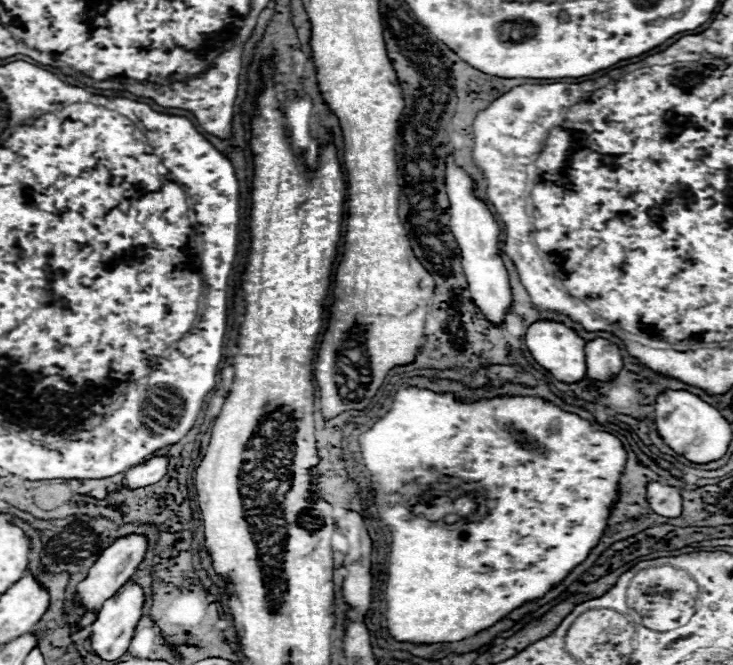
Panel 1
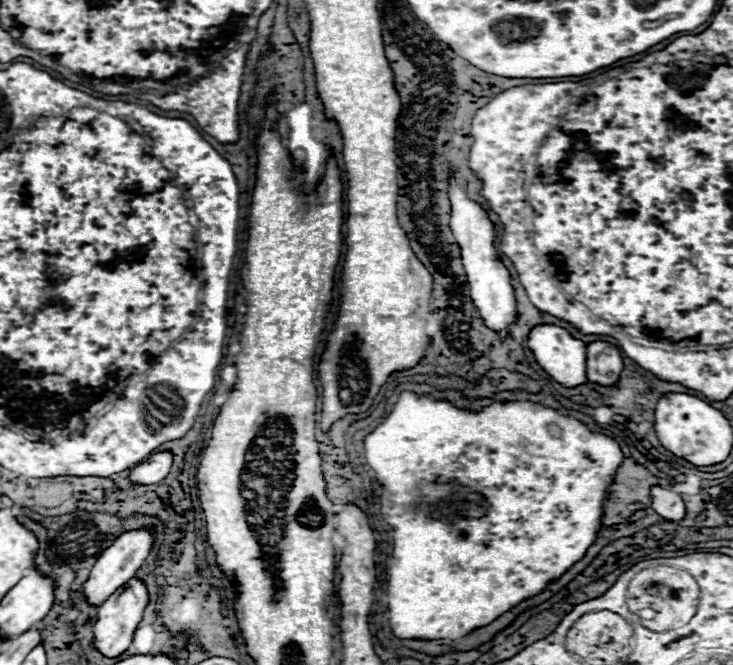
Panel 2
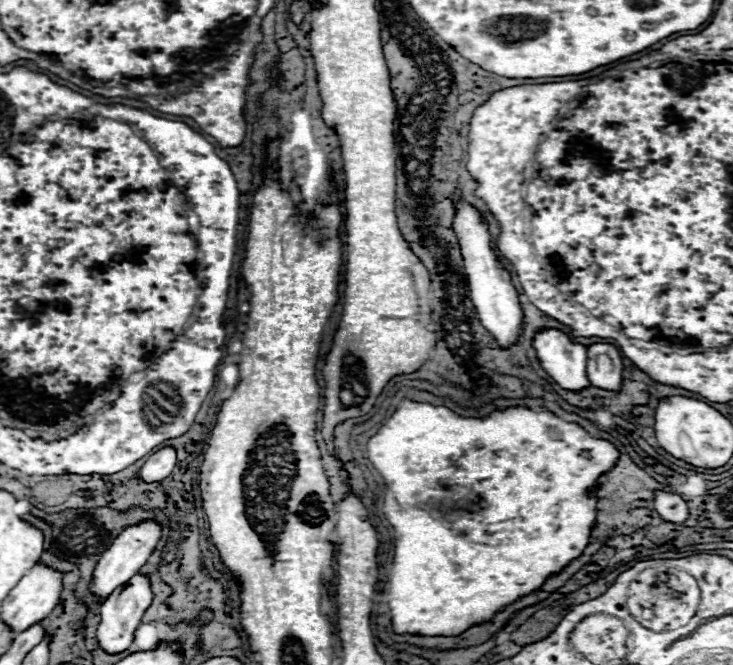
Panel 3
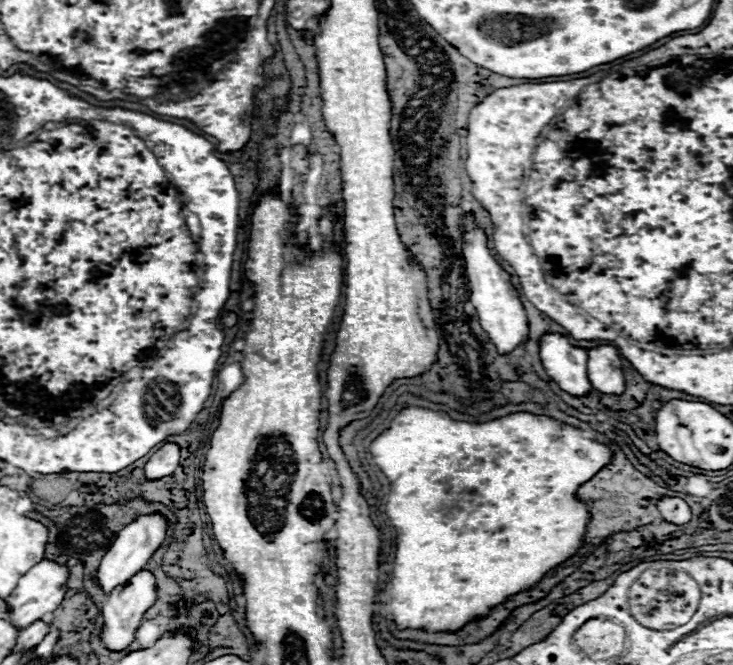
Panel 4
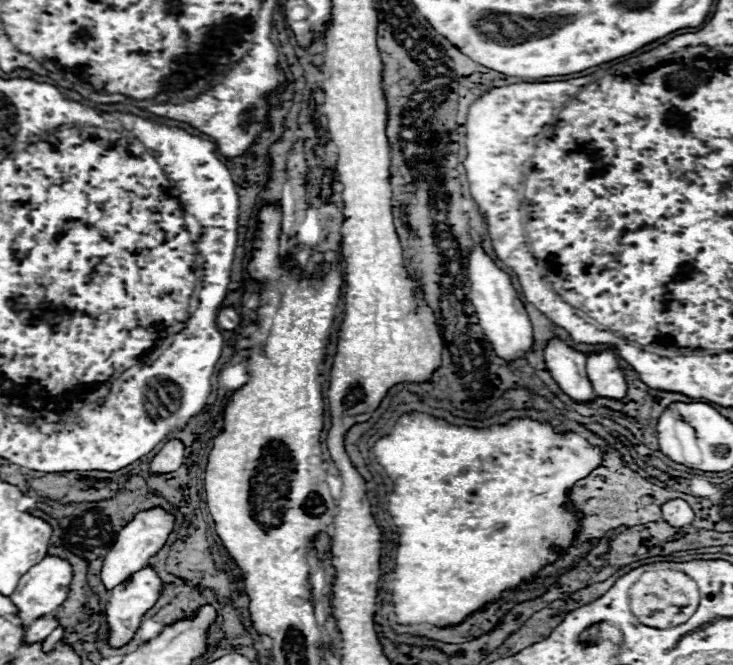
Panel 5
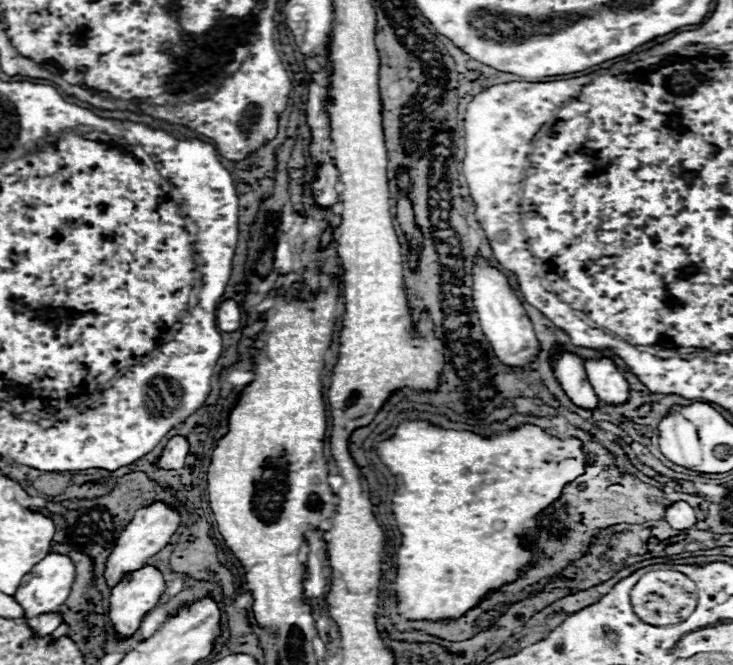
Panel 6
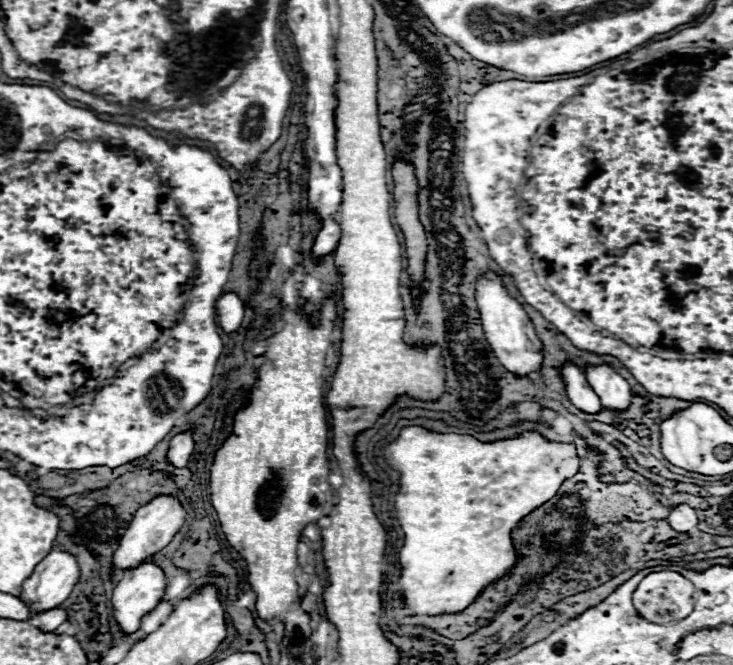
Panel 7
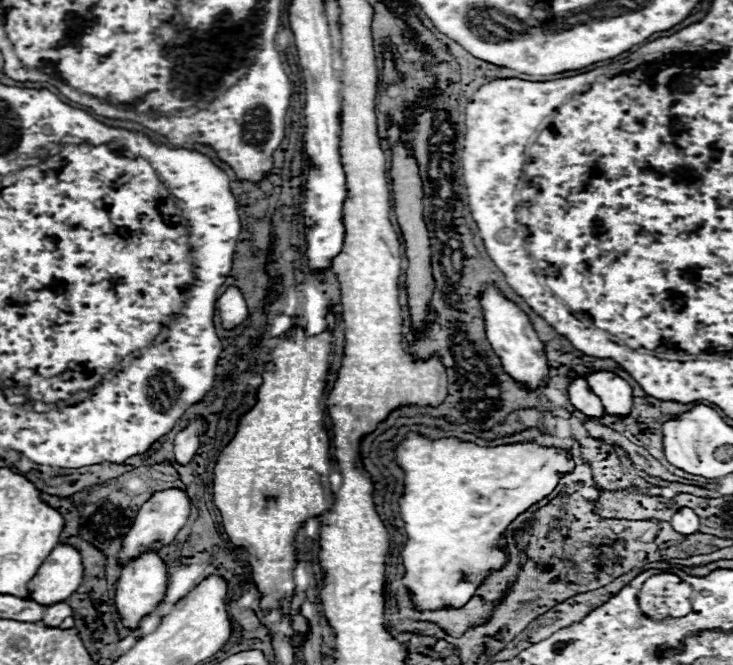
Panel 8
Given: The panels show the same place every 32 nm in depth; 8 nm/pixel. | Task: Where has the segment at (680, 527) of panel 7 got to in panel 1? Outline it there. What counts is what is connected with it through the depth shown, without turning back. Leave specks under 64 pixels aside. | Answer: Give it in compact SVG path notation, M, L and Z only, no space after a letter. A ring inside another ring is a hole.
M648 482L646 484L646 500L648 500L648 506L654 508L656 514L676 518L682 512L682 496L670 484Z

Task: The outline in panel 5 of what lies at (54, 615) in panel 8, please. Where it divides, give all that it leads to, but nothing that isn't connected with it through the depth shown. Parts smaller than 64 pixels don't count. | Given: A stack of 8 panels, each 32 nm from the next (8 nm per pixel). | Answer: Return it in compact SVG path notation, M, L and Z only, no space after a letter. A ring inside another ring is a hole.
M38 618L34 620L32 624L26 626L26 644L34 644L34 642L40 642L44 640L52 630L56 628L56 620L52 618Z

